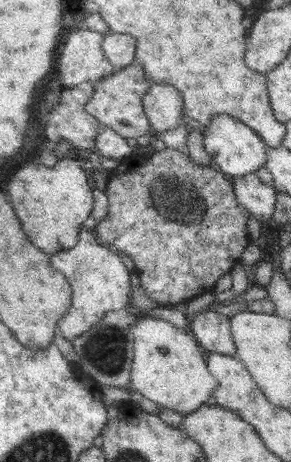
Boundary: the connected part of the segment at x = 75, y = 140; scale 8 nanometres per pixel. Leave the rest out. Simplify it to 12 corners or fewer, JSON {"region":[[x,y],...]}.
{"region":[[93,82],[63,89],[46,136],[93,149],[102,124],[86,111]]}

